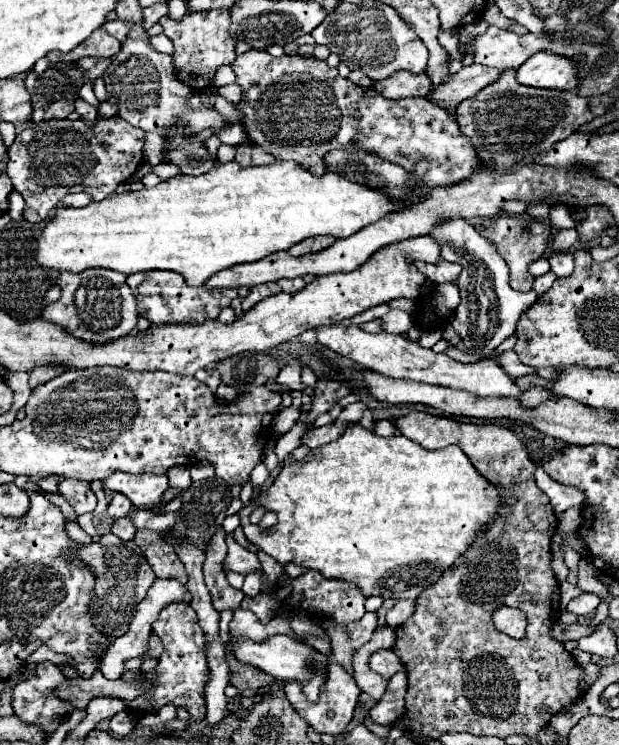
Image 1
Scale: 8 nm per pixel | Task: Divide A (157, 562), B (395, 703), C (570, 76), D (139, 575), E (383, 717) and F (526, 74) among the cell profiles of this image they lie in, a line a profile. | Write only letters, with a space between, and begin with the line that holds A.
A
B E
C F
D

